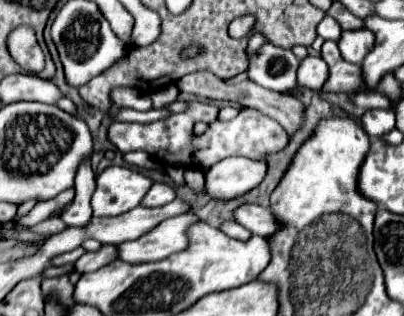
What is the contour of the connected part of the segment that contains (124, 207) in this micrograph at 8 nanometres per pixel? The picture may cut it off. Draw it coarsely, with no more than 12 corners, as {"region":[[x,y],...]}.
{"region":[[130,167],[96,179],[94,217],[140,205],[154,181]]}

